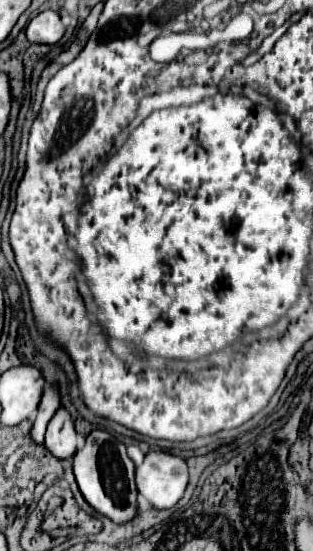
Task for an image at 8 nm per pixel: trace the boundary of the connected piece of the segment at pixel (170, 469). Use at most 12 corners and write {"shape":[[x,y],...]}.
{"shape":[[152,451],[136,469],[138,493],[174,507],[188,487],[182,457]]}

